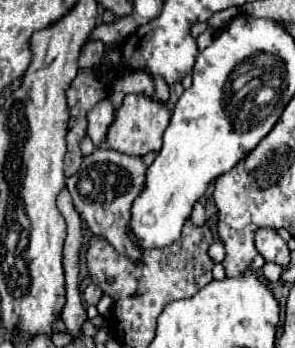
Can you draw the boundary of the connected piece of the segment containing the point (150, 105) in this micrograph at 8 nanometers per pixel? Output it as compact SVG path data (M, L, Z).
M125 95L121 107L115 111L115 121L111 123L105 143L109 149L125 153L125 155L145 155L149 151L161 149L163 131L167 129L171 119L171 107L167 103L161 103L157 99L151 99L147 95Z

